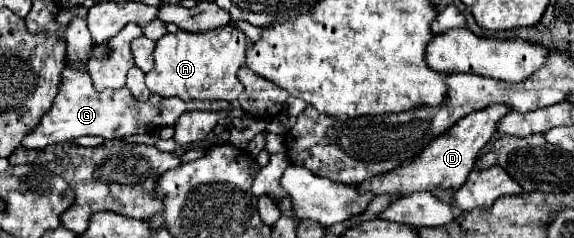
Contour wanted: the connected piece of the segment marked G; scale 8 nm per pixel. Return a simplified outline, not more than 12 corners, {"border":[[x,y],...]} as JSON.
{"border":[[83,68],[63,86],[25,148],[79,136],[127,138],[175,126],[189,110],[221,112],[221,100],[95,90]]}

